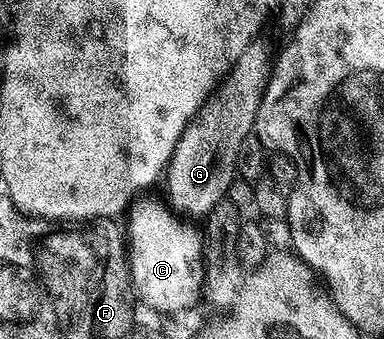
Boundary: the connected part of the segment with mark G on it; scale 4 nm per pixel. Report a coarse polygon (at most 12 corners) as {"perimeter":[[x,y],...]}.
{"perimeter":[[254,42],[191,118],[163,177],[204,218],[254,135],[269,57]]}

